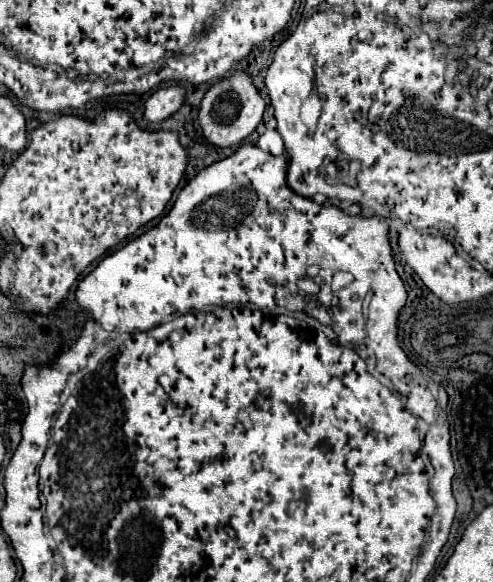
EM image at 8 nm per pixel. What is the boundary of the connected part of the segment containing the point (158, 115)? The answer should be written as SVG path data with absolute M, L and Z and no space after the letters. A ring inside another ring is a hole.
M169 85L157 89L145 103L145 119L149 123L159 123L171 117L183 103L185 89L181 85Z

